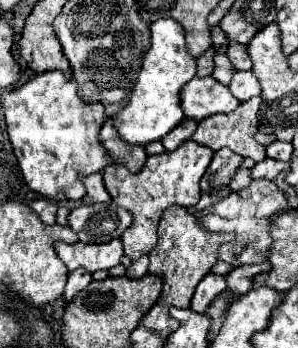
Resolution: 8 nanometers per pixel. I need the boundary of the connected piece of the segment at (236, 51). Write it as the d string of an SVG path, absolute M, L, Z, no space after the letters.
M230 42L226 54L228 54L228 58L236 70L250 70L252 68L252 60L248 58L246 46L240 46L238 42Z

